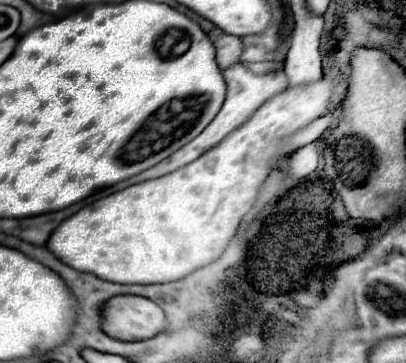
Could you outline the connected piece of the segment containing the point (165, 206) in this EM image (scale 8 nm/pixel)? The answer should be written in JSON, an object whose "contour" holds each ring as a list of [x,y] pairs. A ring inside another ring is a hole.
{"contour":[[[321,77],[317,85],[297,85],[297,89],[287,87],[283,93],[273,95],[271,101],[265,101],[265,105],[261,105],[261,109],[257,109],[257,113],[253,113],[245,125],[239,125],[229,133],[229,137],[225,137],[225,141],[205,151],[201,157],[197,157],[197,161],[191,161],[169,175],[131,185],[91,205],[85,205],[53,231],[47,247],[67,265],[113,283],[169,283],[217,261],[227,249],[229,241],[235,237],[241,219],[257,201],[261,185],[275,169],[279,157],[283,157],[285,137],[329,113],[333,87],[335,81],[329,77]]]}

